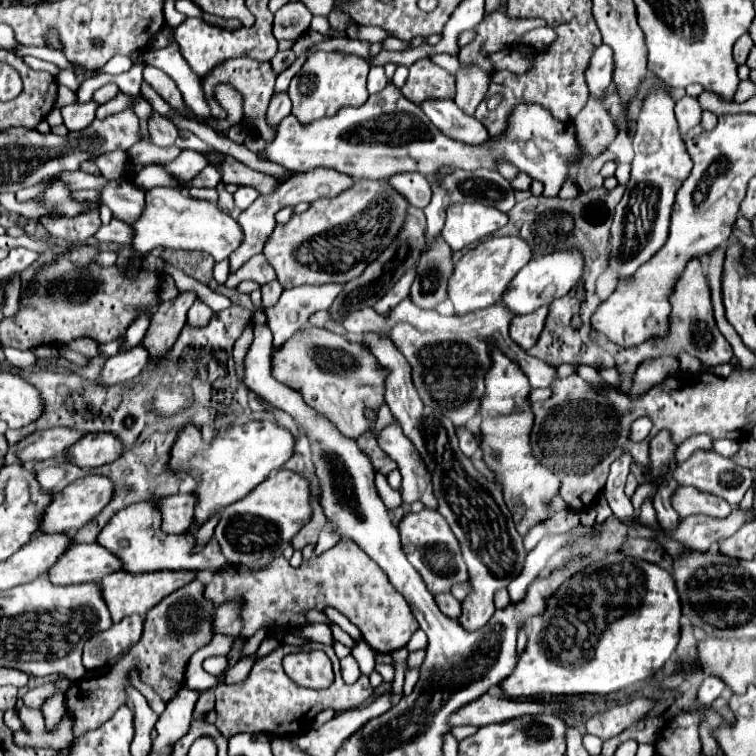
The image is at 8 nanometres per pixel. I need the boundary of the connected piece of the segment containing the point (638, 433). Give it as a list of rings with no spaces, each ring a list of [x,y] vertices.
[[[640,417],[632,423],[632,429],[630,429],[630,441],[640,441],[640,439],[646,439],[648,433],[652,429],[652,421],[646,419],[646,417]]]

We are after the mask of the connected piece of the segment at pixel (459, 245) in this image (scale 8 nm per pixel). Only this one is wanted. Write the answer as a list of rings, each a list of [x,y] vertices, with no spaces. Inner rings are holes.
[[[454,203],[446,209],[442,239],[452,251],[460,251],[466,245],[504,227],[506,223],[508,215],[496,207],[486,207],[482,203]]]

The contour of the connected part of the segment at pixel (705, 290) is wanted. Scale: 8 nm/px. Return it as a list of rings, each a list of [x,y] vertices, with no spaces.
[[[692,259],[682,277],[678,279],[674,293],[670,297],[672,303],[672,313],[670,313],[670,335],[666,339],[650,339],[634,349],[622,349],[616,357],[616,363],[620,365],[620,375],[624,377],[632,377],[636,373],[636,367],[650,359],[650,357],[660,357],[660,355],[672,355],[678,357],[680,351],[688,351],[690,355],[698,357],[702,361],[702,365],[706,369],[712,369],[716,365],[728,363],[734,353],[730,343],[724,339],[724,335],[718,331],[716,321],[714,321],[714,313],[712,313],[712,303],[710,303],[710,287],[706,283],[706,277],[700,269],[700,261]]]

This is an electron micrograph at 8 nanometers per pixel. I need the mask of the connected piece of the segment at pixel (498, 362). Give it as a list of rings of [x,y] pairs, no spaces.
[[[500,351],[492,353],[492,371],[486,375],[486,393],[482,397],[482,453],[486,465],[496,473],[498,485],[502,485],[504,501],[514,515],[516,531],[526,535],[528,529],[550,517],[546,503],[558,493],[558,477],[532,457],[530,431],[532,431],[532,411],[528,405],[530,385],[520,367],[504,357]]]

